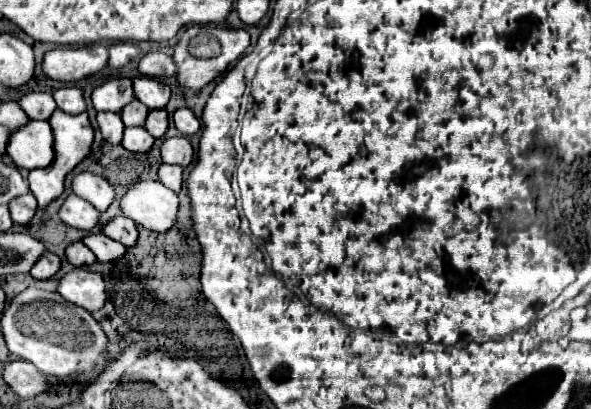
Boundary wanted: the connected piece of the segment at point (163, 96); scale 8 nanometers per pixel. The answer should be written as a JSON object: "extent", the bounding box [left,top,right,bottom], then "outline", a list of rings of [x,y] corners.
{"extent":[134,76,170,110],"outline":[[[146,76],[136,78],[134,86],[136,86],[136,98],[150,110],[166,108],[166,104],[170,102],[170,86],[156,78],[146,78]]]}

